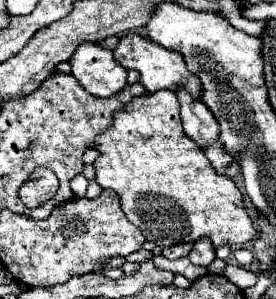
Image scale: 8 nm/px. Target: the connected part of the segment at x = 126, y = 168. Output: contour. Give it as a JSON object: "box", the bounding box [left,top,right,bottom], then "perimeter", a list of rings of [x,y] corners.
{"box":[94,90,256,246],"perimeter":[[[158,90],[144,94],[124,104],[116,114],[108,130],[96,136],[94,148],[100,156],[94,160],[96,182],[102,188],[118,192],[122,212],[132,224],[138,224],[142,234],[158,246],[172,246],[182,242],[194,242],[200,236],[208,236],[214,246],[242,246],[256,234],[250,216],[242,204],[242,194],[228,176],[218,176],[206,158],[204,150],[182,132],[180,106],[172,90]]]}

